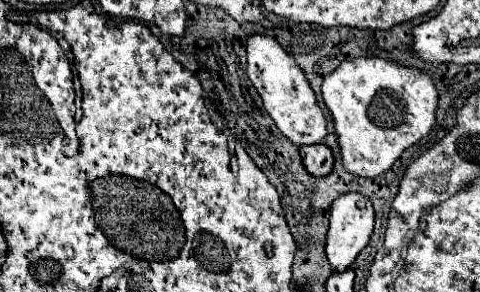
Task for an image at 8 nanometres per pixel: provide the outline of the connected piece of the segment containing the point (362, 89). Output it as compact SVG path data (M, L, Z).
M350 58L322 84L322 98L334 116L342 160L348 172L374 178L436 124L440 92L428 72L386 58Z

